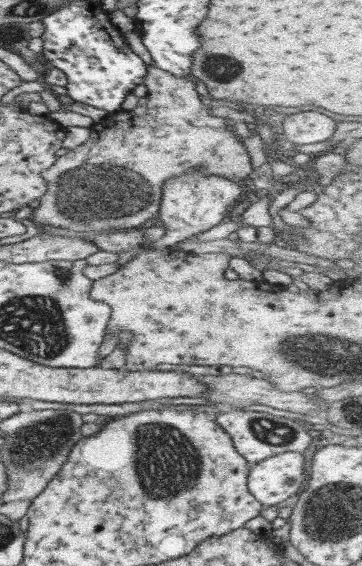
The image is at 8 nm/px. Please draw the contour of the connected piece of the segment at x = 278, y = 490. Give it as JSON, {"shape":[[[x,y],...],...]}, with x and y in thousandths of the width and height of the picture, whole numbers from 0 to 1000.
{"shape":[[[793,799],[691,820],[680,845],[688,873],[729,896],[801,880],[845,845],[840,813],[837,800]]]}

